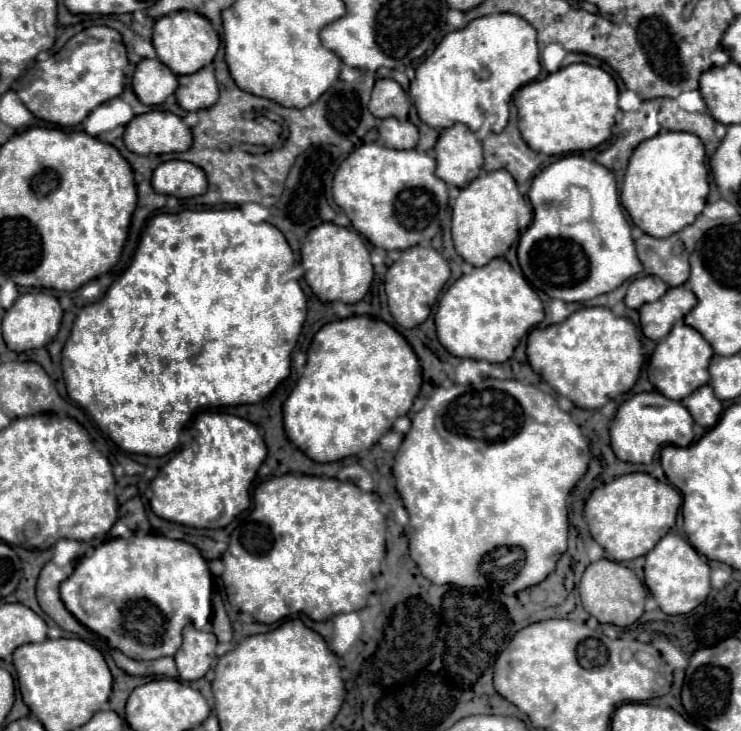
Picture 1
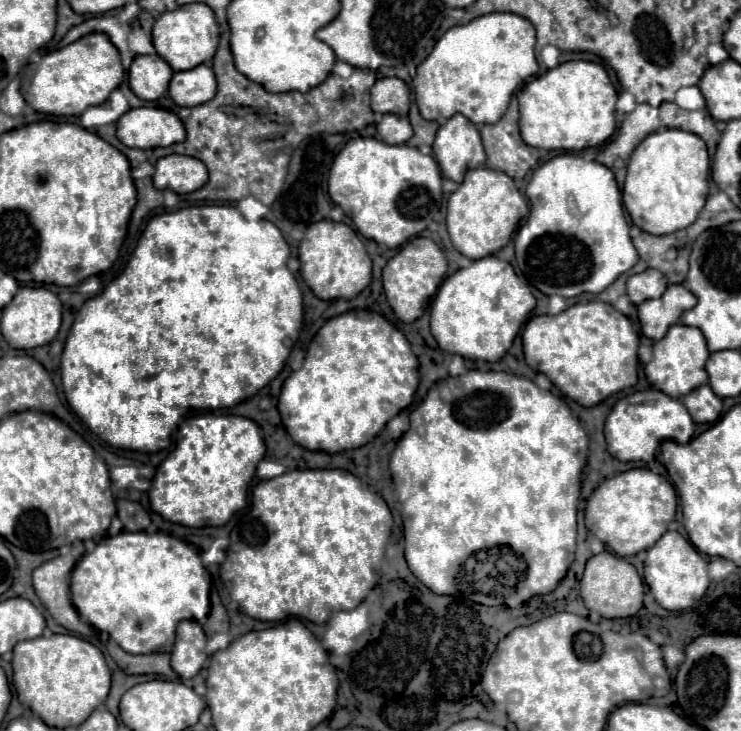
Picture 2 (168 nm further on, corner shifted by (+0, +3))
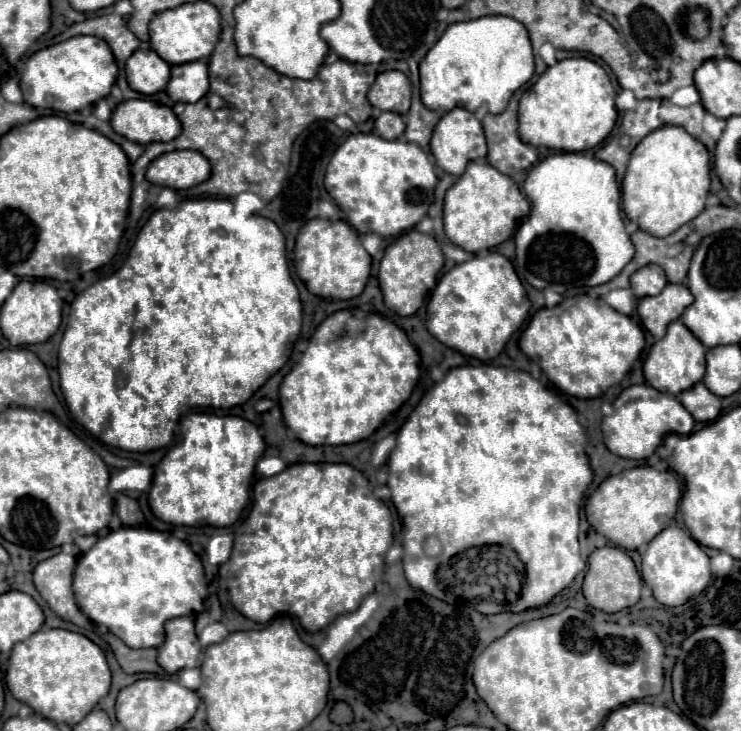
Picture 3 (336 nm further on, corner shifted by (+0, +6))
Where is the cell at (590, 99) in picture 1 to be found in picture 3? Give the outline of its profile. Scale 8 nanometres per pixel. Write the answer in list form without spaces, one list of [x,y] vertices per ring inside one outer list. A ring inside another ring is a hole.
[[[566,58],[550,66],[538,82],[526,90],[520,98],[520,108],[518,108],[518,134],[520,140],[532,146],[546,146],[552,150],[564,150],[564,152],[582,152],[588,148],[598,146],[614,128],[618,112],[614,106],[616,92],[610,84],[608,74],[604,68],[588,58]]]

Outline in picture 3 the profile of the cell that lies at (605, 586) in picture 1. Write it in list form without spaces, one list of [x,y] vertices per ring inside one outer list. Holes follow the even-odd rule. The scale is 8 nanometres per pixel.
[[[604,546],[590,554],[588,572],[584,578],[584,598],[588,606],[596,610],[604,610],[608,614],[618,612],[622,608],[630,608],[640,600],[642,578],[632,562],[632,558],[618,546]]]

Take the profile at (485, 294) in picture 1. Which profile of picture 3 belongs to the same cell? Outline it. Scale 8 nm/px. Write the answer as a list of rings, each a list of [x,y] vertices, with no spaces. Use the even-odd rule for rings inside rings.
[[[486,252],[468,262],[456,264],[440,278],[428,302],[426,326],[428,332],[448,348],[478,360],[492,360],[504,350],[510,336],[524,324],[528,312],[530,300],[514,272],[512,262],[498,252]]]

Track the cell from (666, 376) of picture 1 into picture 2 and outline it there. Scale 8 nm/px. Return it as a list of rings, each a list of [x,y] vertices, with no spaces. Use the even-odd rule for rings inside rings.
[[[676,323],[668,329],[666,337],[662,337],[662,341],[656,341],[652,347],[652,359],[650,363],[646,363],[644,371],[646,371],[646,379],[658,389],[664,391],[666,395],[680,399],[686,393],[690,393],[692,389],[696,389],[698,385],[706,385],[708,377],[706,377],[706,361],[708,361],[708,347],[706,347],[706,339],[702,337],[700,329],[694,329],[690,325],[682,325]]]

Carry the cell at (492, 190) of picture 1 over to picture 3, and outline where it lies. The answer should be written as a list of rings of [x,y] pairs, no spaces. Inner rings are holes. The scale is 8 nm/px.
[[[470,162],[466,172],[446,192],[446,198],[444,198],[444,232],[452,244],[456,244],[468,252],[480,252],[480,250],[488,250],[488,248],[494,248],[494,246],[506,242],[516,232],[516,228],[522,224],[526,214],[530,214],[530,202],[528,202],[528,198],[522,196],[520,188],[516,186],[516,182],[510,176],[498,172],[488,162],[482,162],[482,164]]]

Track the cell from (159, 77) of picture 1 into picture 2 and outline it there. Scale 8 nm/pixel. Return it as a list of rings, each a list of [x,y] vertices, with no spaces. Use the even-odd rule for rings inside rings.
[[[138,55],[128,71],[130,89],[142,101],[156,101],[166,95],[174,71],[158,55]]]

